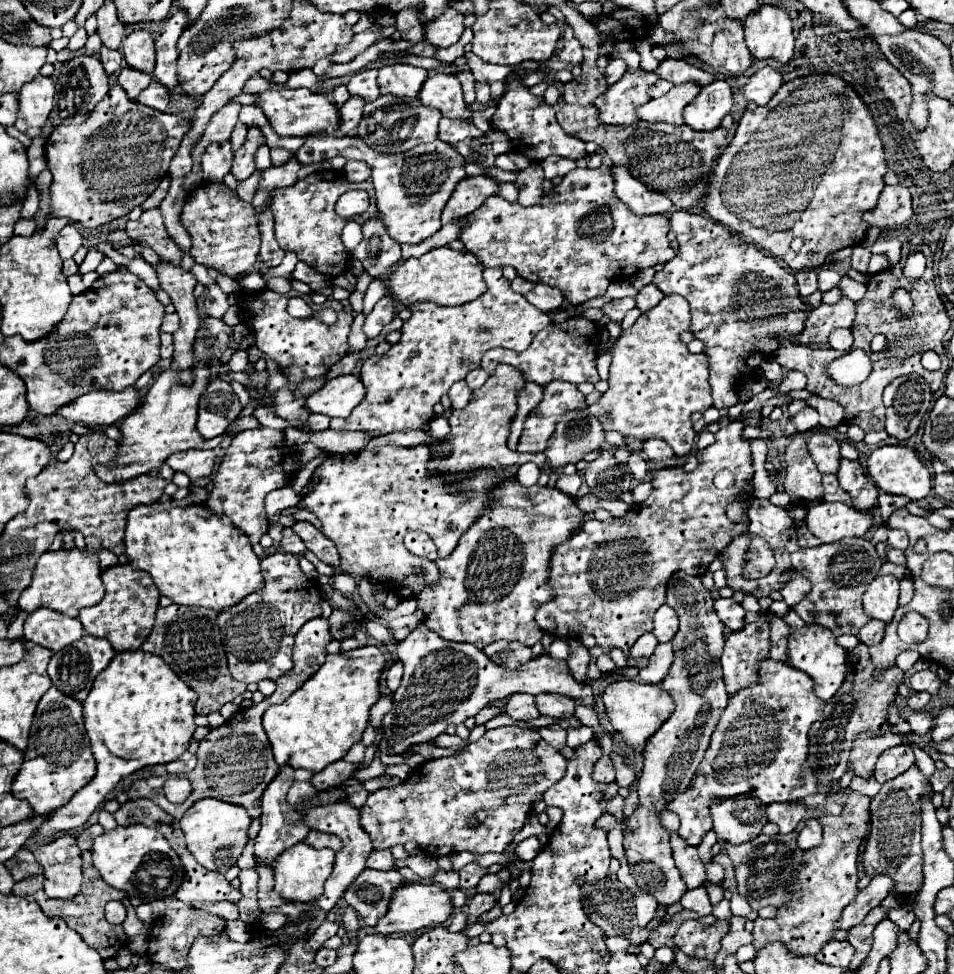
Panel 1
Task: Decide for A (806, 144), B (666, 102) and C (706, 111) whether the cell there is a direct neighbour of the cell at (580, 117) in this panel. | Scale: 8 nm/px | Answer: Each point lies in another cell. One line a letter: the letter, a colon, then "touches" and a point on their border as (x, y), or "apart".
A: touches (711, 174)
B: touches (660, 122)
C: touches (700, 130)

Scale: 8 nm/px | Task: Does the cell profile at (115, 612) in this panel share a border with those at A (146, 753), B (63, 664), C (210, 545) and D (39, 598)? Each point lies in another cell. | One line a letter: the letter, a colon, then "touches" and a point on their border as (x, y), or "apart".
A: touches (128, 650)
B: touches (105, 639)
C: touches (148, 574)
D: touches (99, 600)

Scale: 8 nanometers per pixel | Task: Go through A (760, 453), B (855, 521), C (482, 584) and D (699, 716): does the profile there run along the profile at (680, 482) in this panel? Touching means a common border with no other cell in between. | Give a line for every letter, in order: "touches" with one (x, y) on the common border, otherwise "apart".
A: touches (752, 454)
B: apart
C: touches (549, 576)
D: touches (671, 578)

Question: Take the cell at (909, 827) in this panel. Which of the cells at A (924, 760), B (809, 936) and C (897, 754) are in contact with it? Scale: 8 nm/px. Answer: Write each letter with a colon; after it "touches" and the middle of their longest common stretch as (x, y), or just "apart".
A: touches (921, 771)
B: touches (870, 819)
C: touches (898, 775)

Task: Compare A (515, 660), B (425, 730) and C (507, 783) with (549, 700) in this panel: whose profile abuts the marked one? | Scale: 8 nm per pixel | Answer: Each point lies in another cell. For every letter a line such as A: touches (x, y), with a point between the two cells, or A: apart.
A: apart
B: touches (557, 693)
C: apart

